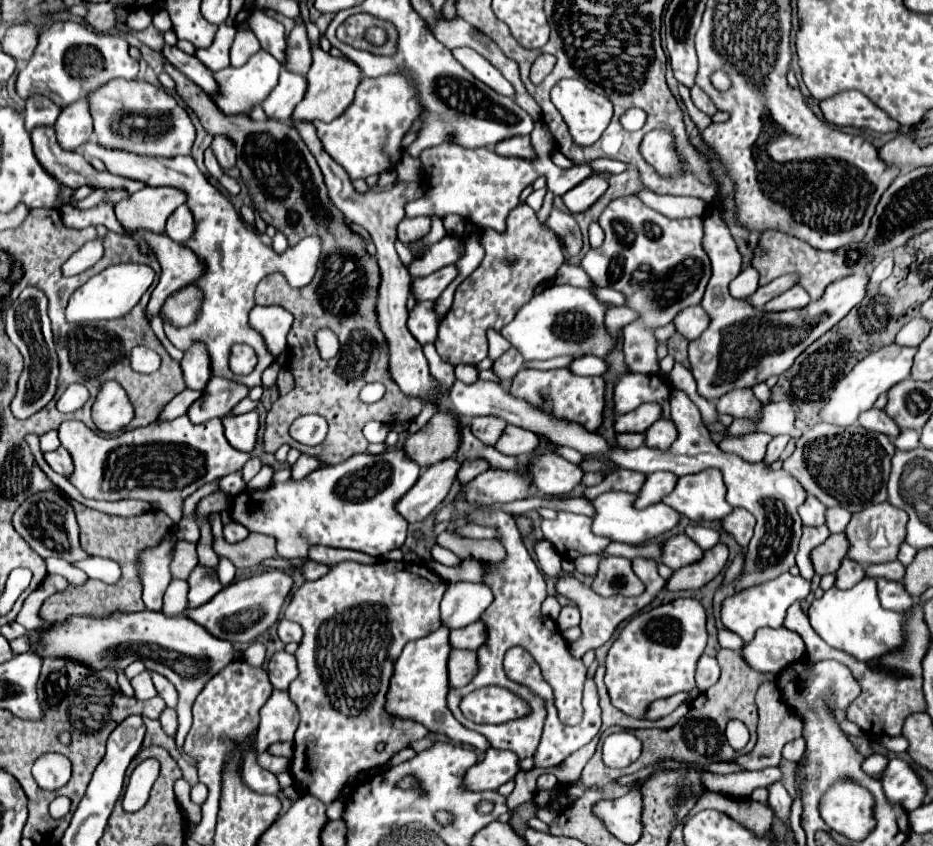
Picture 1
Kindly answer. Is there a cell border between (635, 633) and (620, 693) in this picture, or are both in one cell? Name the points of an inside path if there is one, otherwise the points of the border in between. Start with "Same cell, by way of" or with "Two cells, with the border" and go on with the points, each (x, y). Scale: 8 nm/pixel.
Same cell, by way of (637, 666)

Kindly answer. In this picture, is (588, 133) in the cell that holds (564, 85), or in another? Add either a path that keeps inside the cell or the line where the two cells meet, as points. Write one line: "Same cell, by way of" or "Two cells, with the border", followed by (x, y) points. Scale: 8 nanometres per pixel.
Same cell, by way of (578, 135)

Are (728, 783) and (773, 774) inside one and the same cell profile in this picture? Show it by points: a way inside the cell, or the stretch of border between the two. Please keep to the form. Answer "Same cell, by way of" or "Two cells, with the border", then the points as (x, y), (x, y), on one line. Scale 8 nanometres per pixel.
Same cell, by way of (752, 780)

